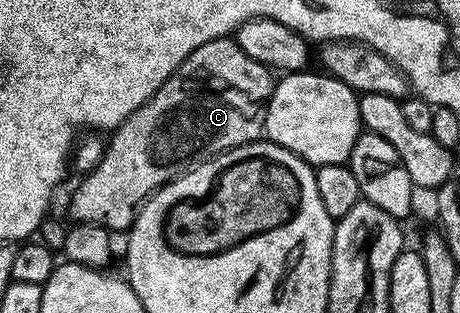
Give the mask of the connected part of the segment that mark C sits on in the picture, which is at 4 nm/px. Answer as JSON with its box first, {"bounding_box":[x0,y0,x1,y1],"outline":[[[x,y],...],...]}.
{"bounding_box":[70,38,274,233],"outline":[[[230,38],[204,42],[118,128],[105,145],[100,162],[85,173],[70,196],[71,221],[98,224],[111,233],[125,233],[140,205],[157,188],[198,164],[233,148],[253,144],[264,132],[265,101],[274,91],[271,73],[256,58],[248,58]]]}

